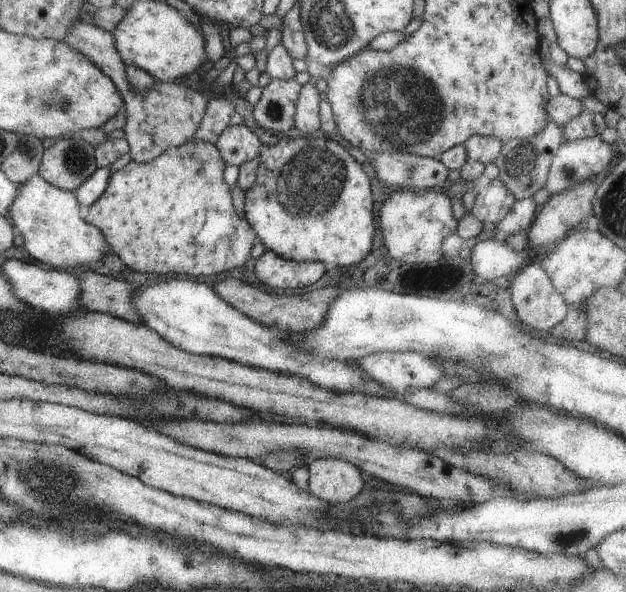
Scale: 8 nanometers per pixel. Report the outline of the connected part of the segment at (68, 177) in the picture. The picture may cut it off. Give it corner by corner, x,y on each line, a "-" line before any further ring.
74,134
70,138
60,137
44,151
38,174
50,184
74,192
97,168
95,146

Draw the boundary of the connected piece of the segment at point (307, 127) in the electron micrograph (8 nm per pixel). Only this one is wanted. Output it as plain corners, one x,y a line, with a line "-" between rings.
306,83
301,86
295,110
294,128
302,131
304,136
309,136
321,128
319,117
321,102
320,92
315,84

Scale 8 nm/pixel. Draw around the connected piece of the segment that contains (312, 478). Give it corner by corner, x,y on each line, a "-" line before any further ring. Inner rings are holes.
316,459
309,464
309,492
327,503
345,503
362,492
362,471
338,459

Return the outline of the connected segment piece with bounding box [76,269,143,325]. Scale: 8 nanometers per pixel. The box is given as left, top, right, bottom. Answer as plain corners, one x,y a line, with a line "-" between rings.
86,269
76,271
76,276
82,292
80,304
84,308
106,312
137,325
143,324
131,301
137,289
134,285

